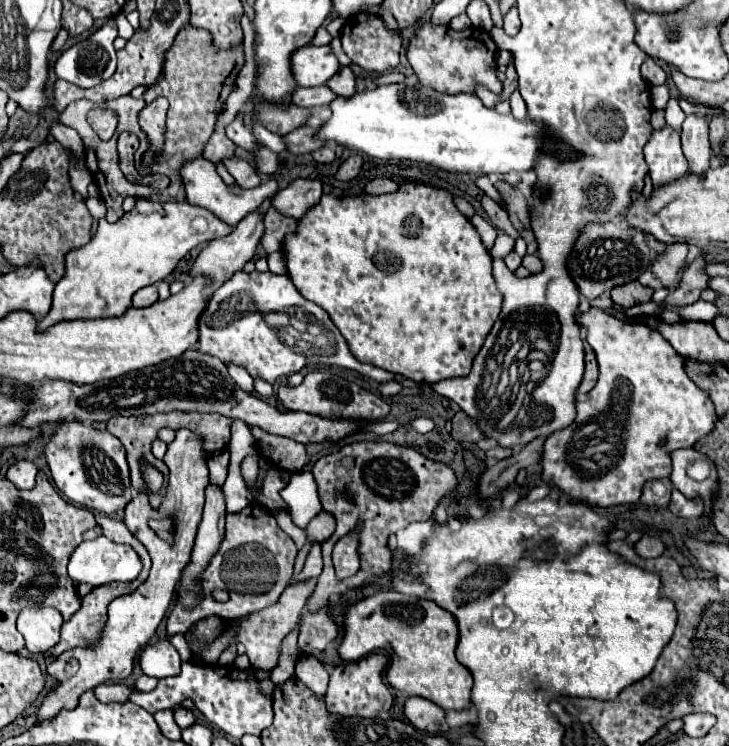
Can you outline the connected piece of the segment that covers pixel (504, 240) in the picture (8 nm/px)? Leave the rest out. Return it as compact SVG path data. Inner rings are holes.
M498 233L496 243L494 243L494 247L490 249L490 255L492 255L494 259L504 259L508 253L512 253L512 249L514 249L514 239L508 237L506 233Z

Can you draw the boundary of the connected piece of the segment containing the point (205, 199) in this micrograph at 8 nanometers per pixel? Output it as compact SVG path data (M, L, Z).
M198 157L198 161L188 161L182 167L182 179L184 179L184 185L186 185L186 201L190 205L214 211L216 217L220 221L228 223L230 227L238 225L238 221L242 221L248 213L256 211L268 195L272 195L272 193L278 191L278 181L270 179L270 177L266 177L268 183L264 181L264 183L260 183L254 189L242 189L238 185L226 185L222 181L222 177L216 173L216 165L210 163L208 159L204 159L204 157Z

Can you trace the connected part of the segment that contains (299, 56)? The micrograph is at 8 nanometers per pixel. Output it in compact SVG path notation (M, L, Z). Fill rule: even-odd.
M306 45L292 53L292 77L296 87L324 85L340 69L330 47Z

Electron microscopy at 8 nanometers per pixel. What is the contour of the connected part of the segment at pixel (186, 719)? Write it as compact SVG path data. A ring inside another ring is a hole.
M176 707L176 709L174 709L174 719L176 719L176 723L178 723L180 729L186 729L186 727L194 725L194 715L192 715L192 711L190 711L190 709L184 709L184 707Z

